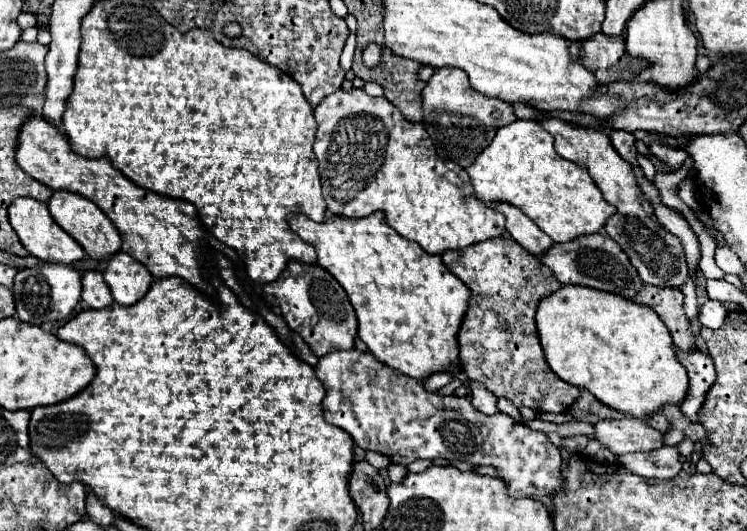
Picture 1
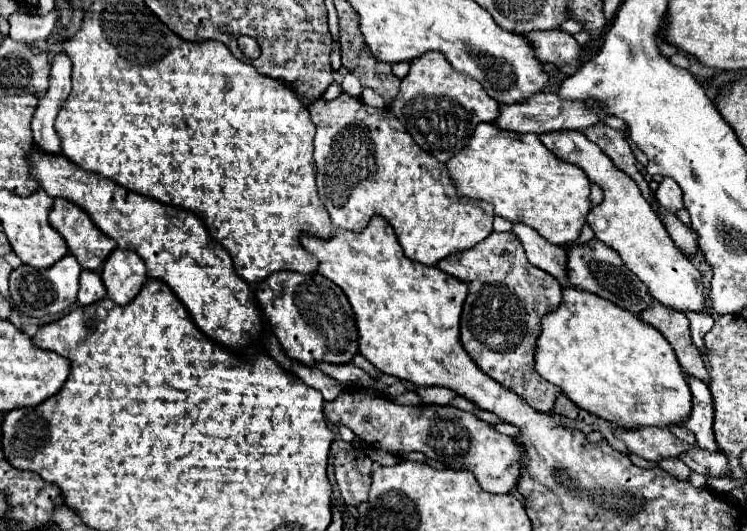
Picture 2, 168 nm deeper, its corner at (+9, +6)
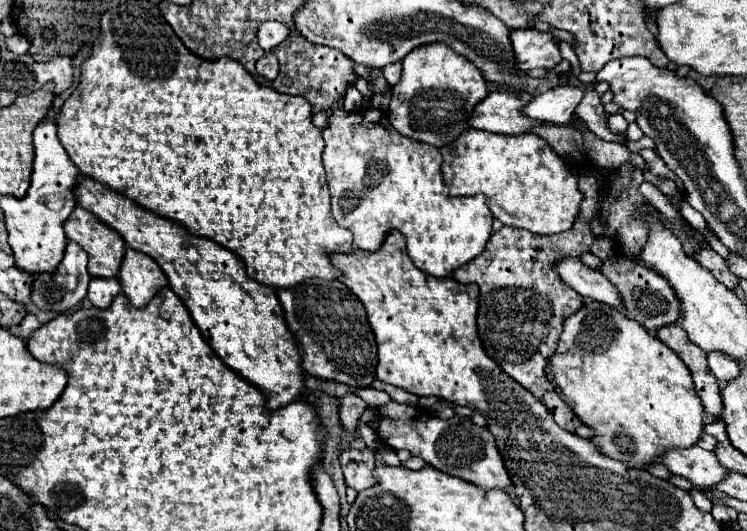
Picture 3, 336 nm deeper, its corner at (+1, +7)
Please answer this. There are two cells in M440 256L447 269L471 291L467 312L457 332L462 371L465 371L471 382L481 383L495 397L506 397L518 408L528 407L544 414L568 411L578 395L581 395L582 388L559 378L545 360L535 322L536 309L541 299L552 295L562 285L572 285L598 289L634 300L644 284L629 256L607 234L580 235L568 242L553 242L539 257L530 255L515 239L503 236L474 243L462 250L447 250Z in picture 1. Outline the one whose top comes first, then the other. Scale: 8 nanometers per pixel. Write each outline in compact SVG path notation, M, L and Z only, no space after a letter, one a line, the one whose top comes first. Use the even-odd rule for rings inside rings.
M607 234L580 235L568 242L553 242L538 258L553 272L555 279L565 286L585 286L634 300L644 284L629 256Z
M511 237L487 239L462 250L444 251L440 256L447 269L471 291L467 312L457 332L459 365L462 366L462 371L465 371L469 380L481 383L495 397L506 397L518 408L528 407L544 414L568 411L578 399L578 395L581 395L582 388L563 381L549 367L535 322L538 303L562 286L562 283L553 276L553 272L543 265L538 257L530 255L529 251Z

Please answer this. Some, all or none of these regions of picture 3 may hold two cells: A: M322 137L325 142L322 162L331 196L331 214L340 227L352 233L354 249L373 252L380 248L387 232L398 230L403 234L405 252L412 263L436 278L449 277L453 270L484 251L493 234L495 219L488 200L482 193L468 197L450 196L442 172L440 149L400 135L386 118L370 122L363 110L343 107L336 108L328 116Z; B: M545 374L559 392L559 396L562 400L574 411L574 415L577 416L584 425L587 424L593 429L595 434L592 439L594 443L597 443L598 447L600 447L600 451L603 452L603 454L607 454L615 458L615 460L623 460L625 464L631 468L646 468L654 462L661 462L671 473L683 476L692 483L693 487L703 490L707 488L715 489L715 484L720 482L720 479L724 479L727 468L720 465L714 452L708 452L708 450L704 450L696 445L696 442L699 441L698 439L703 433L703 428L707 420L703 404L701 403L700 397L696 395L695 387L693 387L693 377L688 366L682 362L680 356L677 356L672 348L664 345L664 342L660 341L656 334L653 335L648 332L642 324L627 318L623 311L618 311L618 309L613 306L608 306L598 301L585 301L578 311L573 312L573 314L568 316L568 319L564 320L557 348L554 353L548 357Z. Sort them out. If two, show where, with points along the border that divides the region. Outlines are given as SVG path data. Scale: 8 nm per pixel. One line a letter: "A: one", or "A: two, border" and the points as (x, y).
A: one
B: two, border (695, 444), (687, 447), (668, 447), (658, 457), (658, 461)

